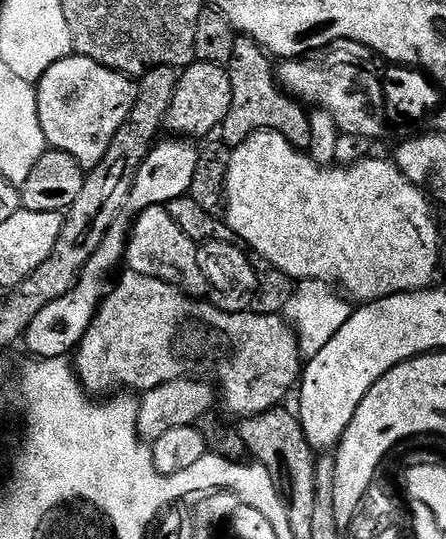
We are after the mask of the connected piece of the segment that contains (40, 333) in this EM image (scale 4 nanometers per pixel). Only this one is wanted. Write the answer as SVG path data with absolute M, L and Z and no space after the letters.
M118 222L109 229L105 240L95 250L95 254L86 262L85 269L81 272L77 284L63 298L55 298L55 302L47 302L39 314L35 314L31 326L27 326L23 337L23 345L30 353L30 357L39 360L59 360L69 355L81 343L87 334L91 322L95 318L97 309L101 307L102 300L107 295L107 283L105 284L105 272L109 272L125 258L125 246L127 243L127 228L124 223Z

